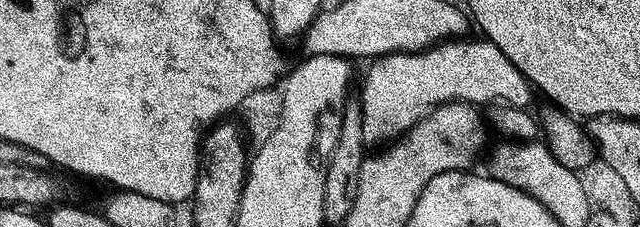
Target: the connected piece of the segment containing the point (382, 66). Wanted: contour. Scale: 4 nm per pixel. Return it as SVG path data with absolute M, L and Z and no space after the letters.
M451 40L420 54L394 54L377 58L368 70L368 79L364 82L364 99L359 99L362 110L363 135L368 148L384 148L409 134L419 122L430 117L440 106L448 106L451 102L465 102L467 106L477 108L512 107L528 110L532 105L534 87L500 49L487 40L468 42L469 40Z

